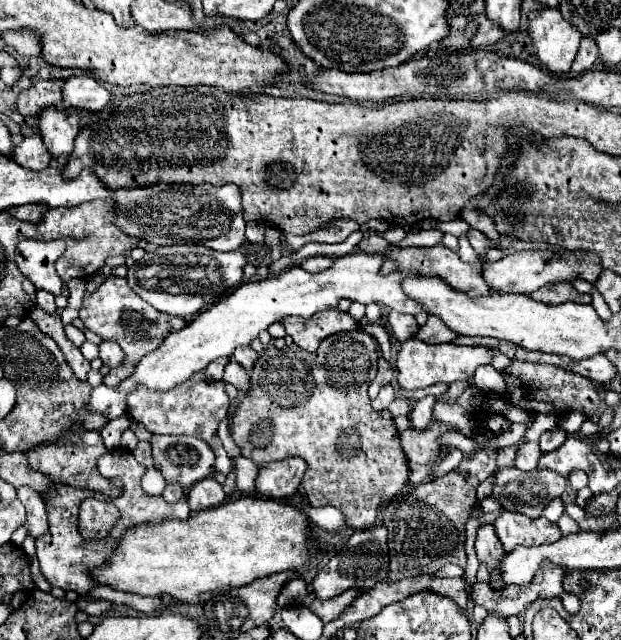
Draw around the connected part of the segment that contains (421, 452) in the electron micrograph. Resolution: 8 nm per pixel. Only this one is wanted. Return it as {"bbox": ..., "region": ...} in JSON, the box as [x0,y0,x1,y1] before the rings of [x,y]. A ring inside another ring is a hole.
{"bbox":[400,423,454,463],"region":[[[430,423],[428,429],[418,431],[418,429],[406,429],[400,433],[402,441],[402,451],[410,463],[430,463],[436,461],[438,457],[438,437],[446,431],[454,431],[452,427],[444,423]]]}

